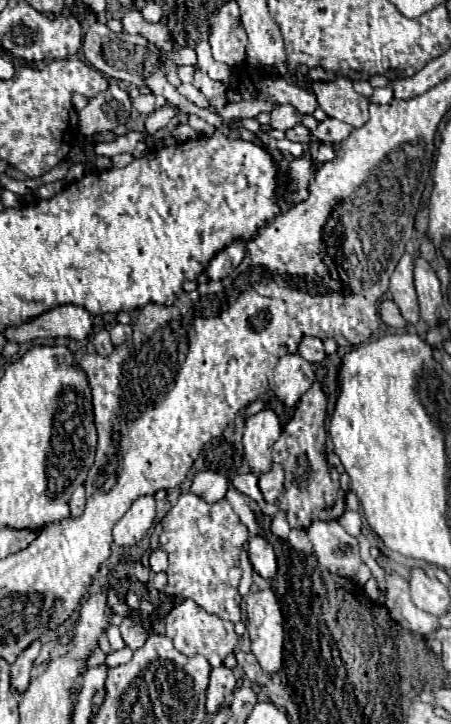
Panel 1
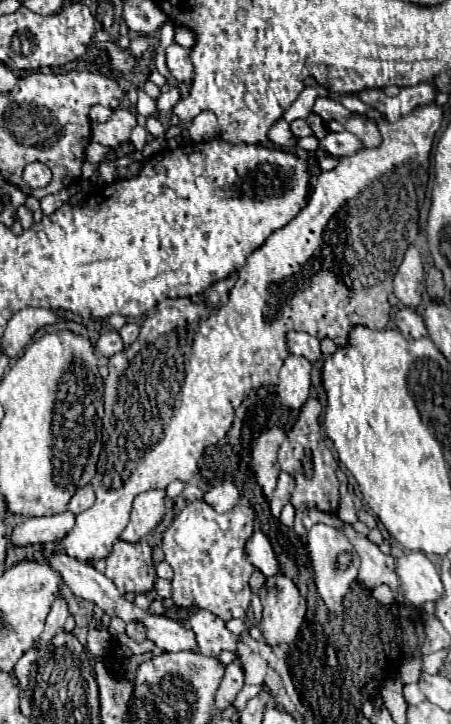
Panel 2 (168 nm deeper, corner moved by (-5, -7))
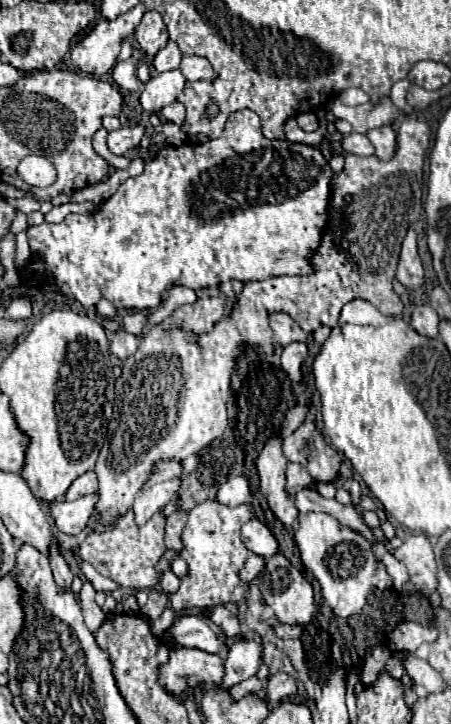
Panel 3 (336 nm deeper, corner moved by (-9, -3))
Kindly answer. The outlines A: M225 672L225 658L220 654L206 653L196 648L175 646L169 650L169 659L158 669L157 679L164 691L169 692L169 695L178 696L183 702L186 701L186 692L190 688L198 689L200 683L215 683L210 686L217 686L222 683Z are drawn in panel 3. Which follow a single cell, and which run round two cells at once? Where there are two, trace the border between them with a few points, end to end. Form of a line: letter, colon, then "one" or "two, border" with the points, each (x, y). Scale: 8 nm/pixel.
A: one

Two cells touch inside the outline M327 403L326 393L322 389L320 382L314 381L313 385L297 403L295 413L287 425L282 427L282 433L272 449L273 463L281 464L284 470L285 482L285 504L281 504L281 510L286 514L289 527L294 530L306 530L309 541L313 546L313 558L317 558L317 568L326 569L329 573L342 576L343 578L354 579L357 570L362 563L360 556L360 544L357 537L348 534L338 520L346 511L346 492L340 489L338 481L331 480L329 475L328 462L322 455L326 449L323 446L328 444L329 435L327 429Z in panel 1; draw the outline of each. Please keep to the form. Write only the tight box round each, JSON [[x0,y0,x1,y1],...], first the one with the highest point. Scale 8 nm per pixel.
[[272,382,346,530],[306,520,362,579]]

